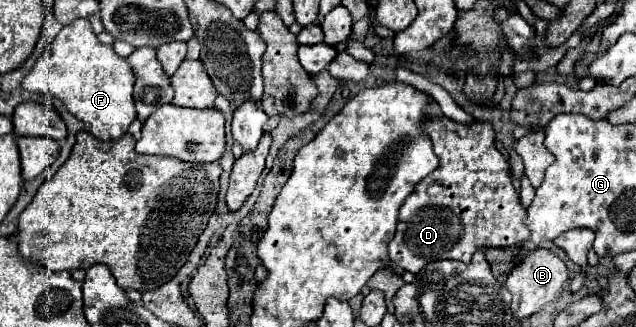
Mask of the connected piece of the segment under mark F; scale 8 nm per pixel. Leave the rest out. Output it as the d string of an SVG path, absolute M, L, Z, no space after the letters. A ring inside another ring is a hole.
M84 19L62 27L50 49L34 63L34 67L22 81L22 89L26 89L28 93L60 99L64 107L76 119L84 121L86 129L102 141L122 137L128 131L130 123L136 119L132 85L132 67L124 57L118 57L110 45L102 45Z

